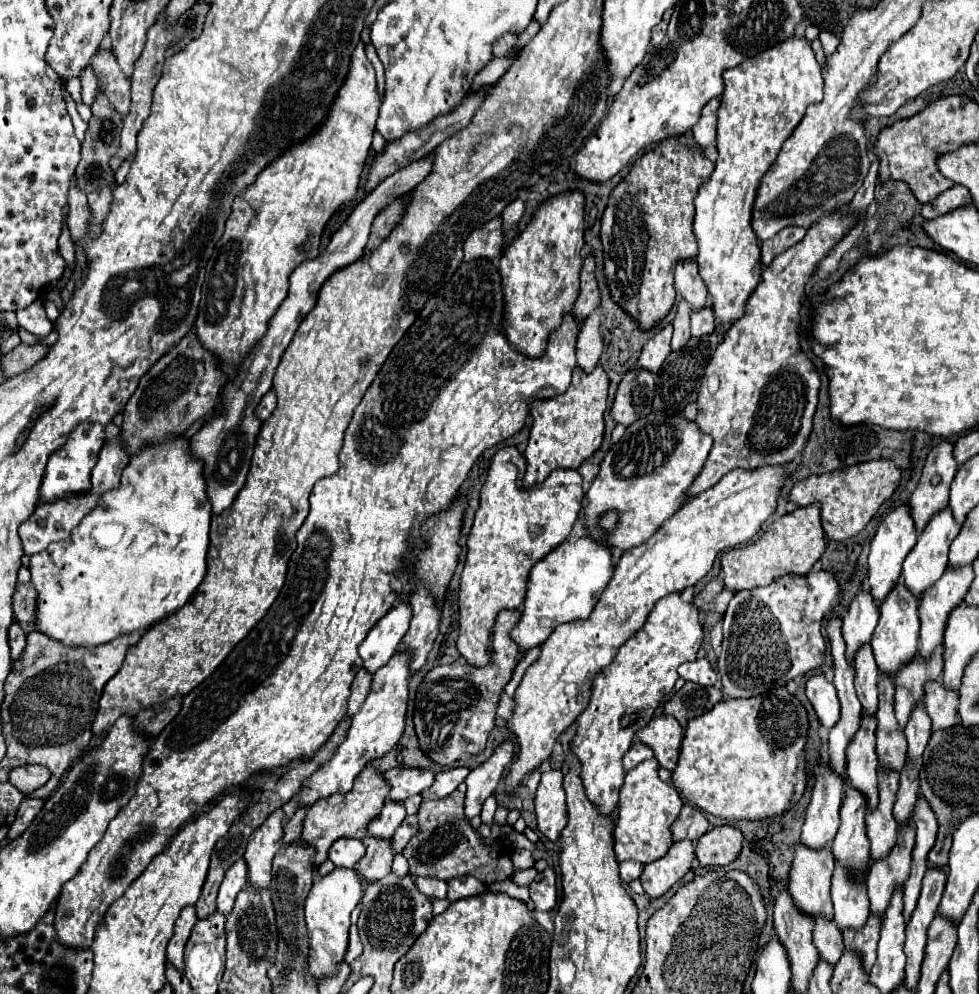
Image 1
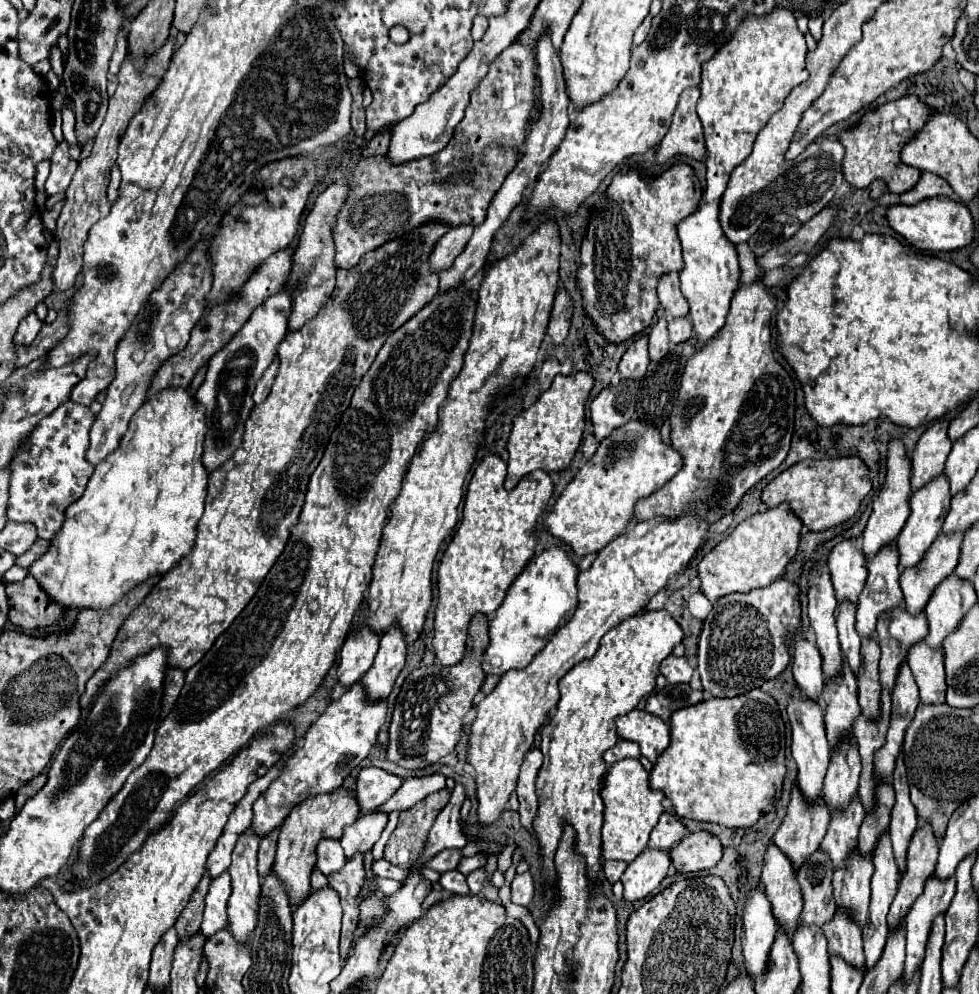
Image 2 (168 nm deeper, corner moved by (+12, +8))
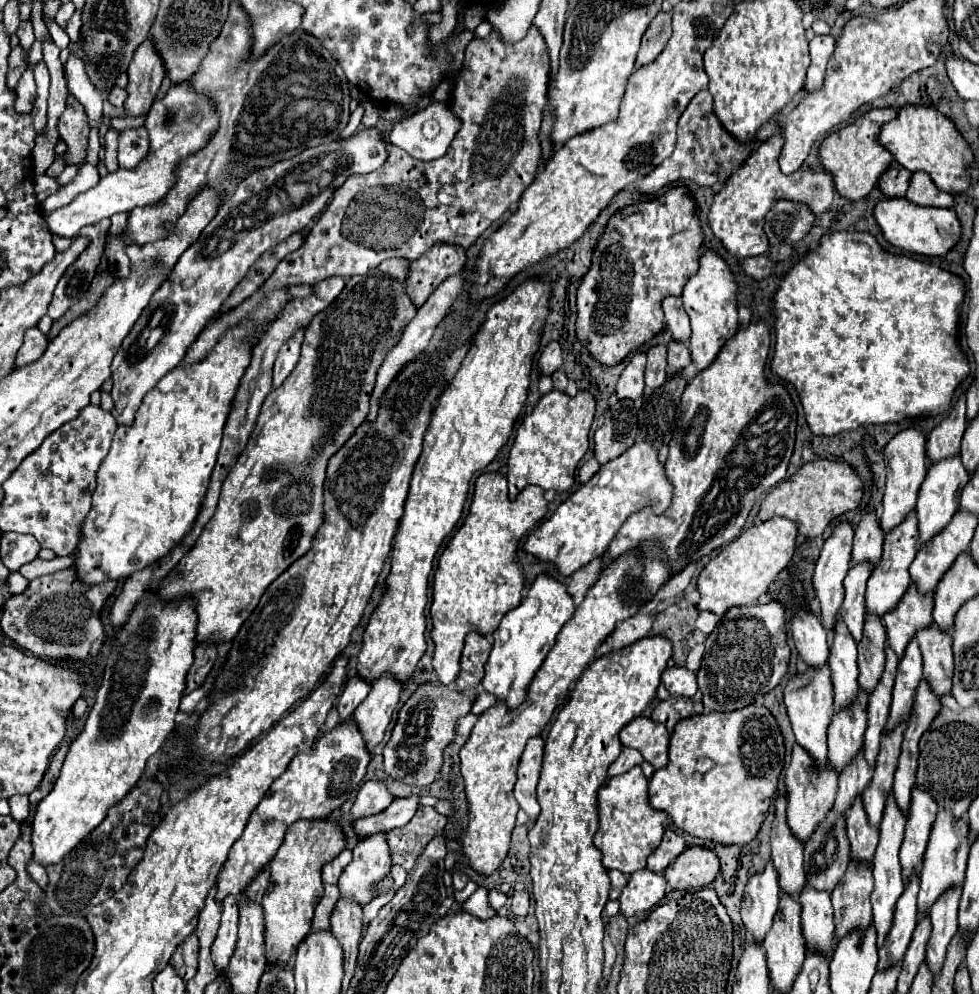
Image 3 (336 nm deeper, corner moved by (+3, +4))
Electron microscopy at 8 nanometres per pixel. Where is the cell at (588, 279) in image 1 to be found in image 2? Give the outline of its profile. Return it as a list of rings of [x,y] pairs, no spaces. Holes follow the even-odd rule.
[[[558,291],[556,299],[554,299],[550,323],[548,323],[548,329],[546,329],[546,333],[552,337],[552,345],[554,345],[554,347],[562,345],[562,341],[564,341],[566,335],[568,335],[570,309],[572,309],[572,301],[568,299],[566,291]]]

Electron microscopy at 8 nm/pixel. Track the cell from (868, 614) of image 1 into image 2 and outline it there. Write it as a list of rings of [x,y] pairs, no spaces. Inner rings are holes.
[[[844,539],[840,541],[830,557],[828,557],[828,567],[832,573],[832,583],[836,589],[836,599],[838,603],[842,601],[858,601],[858,595],[866,583],[868,569],[866,569],[866,555],[856,545],[858,539]]]

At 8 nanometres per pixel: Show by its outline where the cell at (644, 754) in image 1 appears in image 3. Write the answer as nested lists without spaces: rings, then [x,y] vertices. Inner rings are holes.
[[[625,747],[625,749],[621,751],[621,755],[611,763],[611,767],[609,767],[609,775],[611,775],[611,777],[621,775],[621,773],[625,773],[625,771],[629,771],[631,767],[641,765],[641,763],[643,763],[643,755],[641,755],[637,749],[629,749],[629,747]]]

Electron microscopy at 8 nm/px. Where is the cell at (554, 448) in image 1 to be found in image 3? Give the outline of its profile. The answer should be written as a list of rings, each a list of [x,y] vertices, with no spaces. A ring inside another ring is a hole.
[[[549,391],[537,407],[523,417],[509,455],[509,497],[515,499],[527,485],[539,485],[545,491],[565,491],[575,483],[575,469],[589,449],[589,429],[595,415],[595,397],[589,391],[577,391],[575,397],[563,391]]]

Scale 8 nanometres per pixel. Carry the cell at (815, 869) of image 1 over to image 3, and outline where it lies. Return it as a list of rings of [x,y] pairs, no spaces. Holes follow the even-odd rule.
[[[799,745],[793,747],[793,757],[785,773],[787,783],[787,825],[791,833],[799,841],[809,841],[811,835],[817,831],[819,823],[829,815],[829,811],[835,805],[837,795],[837,773],[833,769],[825,769],[823,773],[815,773],[811,765],[811,757],[807,757],[807,751]]]

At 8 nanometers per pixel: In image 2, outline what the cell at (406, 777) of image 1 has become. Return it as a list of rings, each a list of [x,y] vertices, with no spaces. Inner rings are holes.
[[[366,767],[356,777],[356,801],[360,807],[360,815],[366,815],[386,803],[402,785],[402,779],[390,775],[378,767]]]

